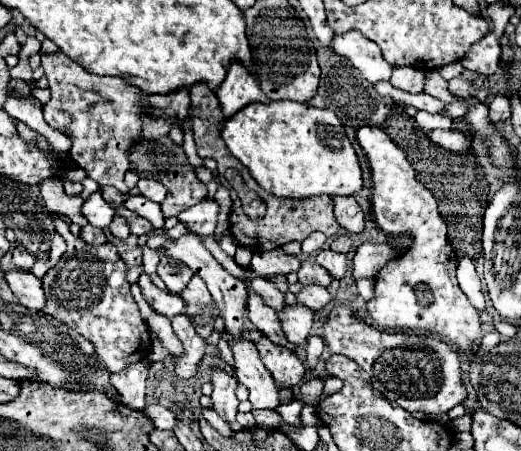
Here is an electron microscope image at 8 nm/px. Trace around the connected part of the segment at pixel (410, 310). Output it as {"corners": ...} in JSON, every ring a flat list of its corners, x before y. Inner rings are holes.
{"corners":[[360,127,358,129,358,143,368,155,368,163,372,169,372,213,376,225,384,233,412,233,414,243,412,247,398,259,390,261,376,273,376,299,368,301,368,313,374,321,374,325,382,331,390,333,400,333,400,331,426,331,426,333,436,333,440,339,450,341,452,347,458,347,460,351,470,351,476,347,482,337,482,321,480,321,480,311,470,303,470,299,464,295,464,291,458,287,456,281,456,253,446,237,446,223,438,211,436,199,432,193,418,181,416,171,412,169,410,161,406,159,404,151,384,133,382,127],[420,295,426,295,426,301,420,301]]}

